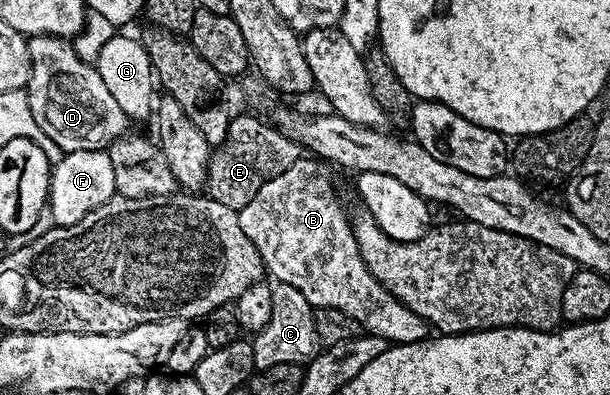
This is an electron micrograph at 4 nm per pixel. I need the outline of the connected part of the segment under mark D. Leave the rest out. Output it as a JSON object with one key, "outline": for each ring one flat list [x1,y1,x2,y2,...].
{"outline":[[33,36,28,43,31,76,27,93,31,116,35,116,35,124,39,124,39,128,43,128,51,140,55,140,62,152,105,150,130,129,131,119,103,84,96,65,81,60,72,41]]}

